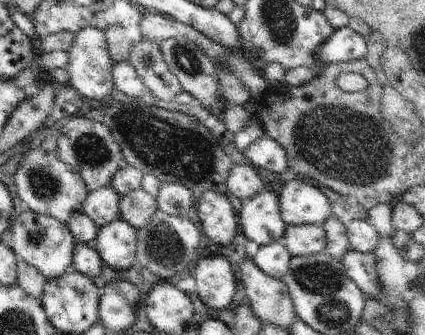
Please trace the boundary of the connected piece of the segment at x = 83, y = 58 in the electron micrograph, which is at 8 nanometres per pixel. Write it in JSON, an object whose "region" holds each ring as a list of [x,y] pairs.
{"region":[[[89,26],[78,31],[75,34],[73,45],[69,48],[68,54],[69,63],[66,71],[70,79],[67,84],[75,87],[87,99],[105,101],[113,91],[112,67],[114,63],[111,55],[109,55],[109,47],[107,47],[104,30]]]}

